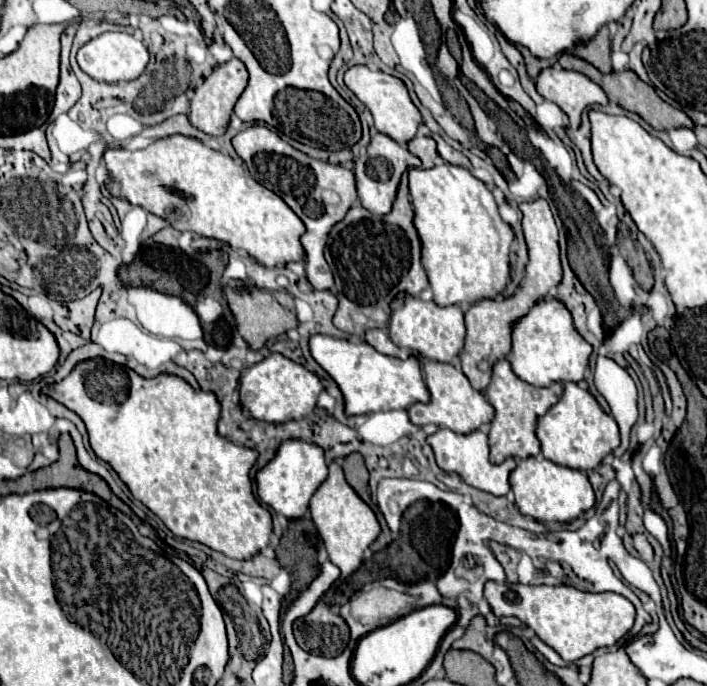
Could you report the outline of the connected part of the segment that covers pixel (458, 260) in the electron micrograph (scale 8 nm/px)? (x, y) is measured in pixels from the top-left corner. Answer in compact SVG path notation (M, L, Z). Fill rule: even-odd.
M457 165L409 169L409 195L415 211L415 229L421 239L421 259L427 271L433 301L441 307L475 303L497 297L509 281L511 227L499 217L487 185Z

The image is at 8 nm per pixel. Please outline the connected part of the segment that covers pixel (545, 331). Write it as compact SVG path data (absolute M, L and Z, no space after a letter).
M539 299L533 303L531 311L523 315L523 319L515 321L515 327L511 331L513 349L507 357L515 375L529 385L535 387L549 387L551 383L565 383L575 381L579 383L583 379L583 373L589 363L591 345L575 331L571 313L559 299Z

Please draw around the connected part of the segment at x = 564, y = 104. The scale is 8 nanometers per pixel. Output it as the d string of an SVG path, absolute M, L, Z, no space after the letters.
M558 62L539 73L535 87L537 93L543 95L543 99L557 103L567 113L573 129L579 127L583 109L595 103L607 103L607 95L597 83L593 83L583 73L563 69Z

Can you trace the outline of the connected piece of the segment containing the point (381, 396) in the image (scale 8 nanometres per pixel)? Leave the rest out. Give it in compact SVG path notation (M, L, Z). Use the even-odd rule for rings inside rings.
M313 335L309 339L313 359L337 381L345 397L345 413L361 415L373 411L407 409L413 403L429 401L429 391L421 377L419 361L411 355L397 359L379 353L369 343L351 343L347 339L333 339L329 335Z

